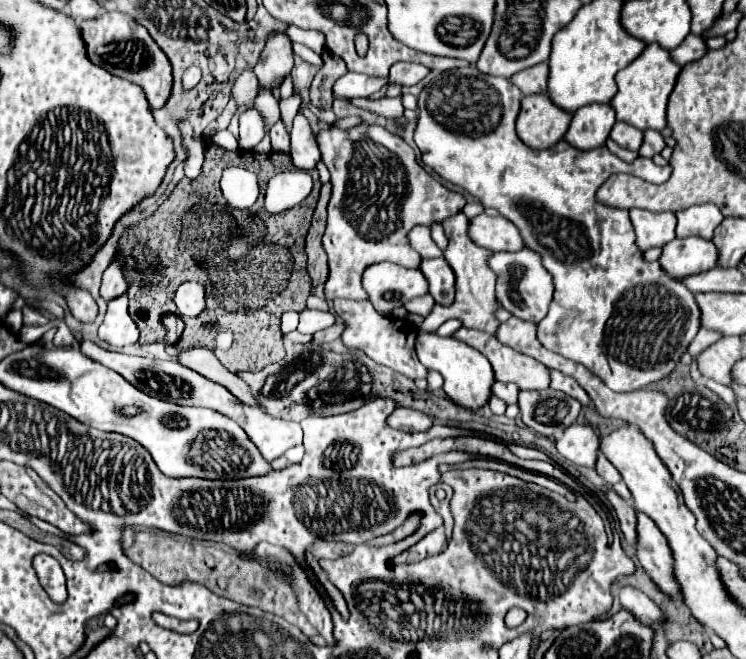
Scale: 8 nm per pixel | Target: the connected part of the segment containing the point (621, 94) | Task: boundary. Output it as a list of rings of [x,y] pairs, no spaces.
[[[649,44],[643,50],[643,54],[637,56],[637,60],[633,60],[633,64],[623,68],[615,78],[619,92],[615,94],[611,104],[617,112],[617,120],[629,122],[641,130],[647,130],[647,128],[663,130],[665,128],[667,98],[675,86],[679,72],[681,72],[681,66],[677,66],[677,62],[671,60],[669,50],[661,48],[659,44]]]

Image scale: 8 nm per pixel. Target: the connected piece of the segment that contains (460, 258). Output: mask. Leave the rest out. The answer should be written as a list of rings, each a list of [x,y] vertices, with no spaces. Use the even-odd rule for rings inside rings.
[[[463,212],[447,218],[443,222],[443,230],[445,230],[445,236],[449,238],[449,248],[445,250],[445,260],[449,262],[449,266],[453,268],[453,272],[457,276],[457,296],[455,296],[455,302],[447,308],[441,306],[441,304],[435,304],[431,314],[419,326],[419,332],[435,332],[445,320],[457,318],[457,320],[463,322],[465,328],[475,328],[475,330],[481,330],[481,332],[495,334],[495,330],[499,326],[499,322],[493,314],[499,308],[497,298],[495,298],[495,280],[497,280],[497,276],[489,268],[489,260],[487,260],[493,252],[489,252],[487,248],[477,246],[469,238],[469,218]]]

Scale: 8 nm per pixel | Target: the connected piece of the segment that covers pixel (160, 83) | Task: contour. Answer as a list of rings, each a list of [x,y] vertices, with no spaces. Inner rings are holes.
[[[105,12],[99,18],[81,22],[79,28],[81,38],[85,40],[87,56],[89,60],[93,60],[93,64],[99,64],[113,76],[125,78],[141,86],[151,108],[161,108],[167,102],[171,94],[171,64],[141,24],[133,22],[129,16],[121,12]]]

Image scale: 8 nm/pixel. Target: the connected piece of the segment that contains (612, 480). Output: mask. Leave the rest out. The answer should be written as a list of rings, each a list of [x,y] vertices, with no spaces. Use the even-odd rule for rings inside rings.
[[[599,454],[599,458],[597,458],[597,466],[595,466],[595,470],[597,470],[597,474],[607,482],[607,484],[617,484],[619,480],[621,480],[621,476],[619,476],[619,472],[615,470],[615,466],[603,456],[603,454]]]

